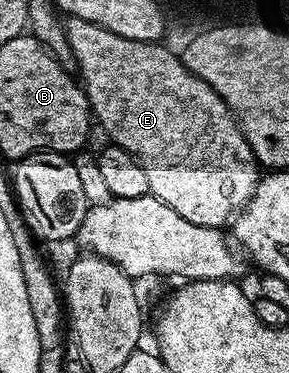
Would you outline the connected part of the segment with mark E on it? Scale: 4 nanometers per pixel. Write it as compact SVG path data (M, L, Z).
M68 16L65 21L65 28L67 38L69 39L69 47L75 56L77 73L81 78L81 84L87 94L87 103L91 107L94 120L101 127L105 127L105 131L110 135L114 144L132 153L141 163L141 167L145 171L145 176L149 179L149 187L151 188L150 196L161 199L161 203L173 207L173 211L177 211L177 215L189 219L189 223L197 223L201 227L213 227L214 229L226 226L226 221L228 220L228 224L238 214L239 210L246 205L248 199L253 195L253 191L257 187L261 176L261 169L256 162L255 153L243 137L243 131L239 128L239 122L231 116L231 110L228 109L227 104L215 94L213 87L209 87L209 83L202 81L196 73L188 71L182 60L176 54L174 57L163 46L163 43L125 39L105 27L94 25L80 17Z

